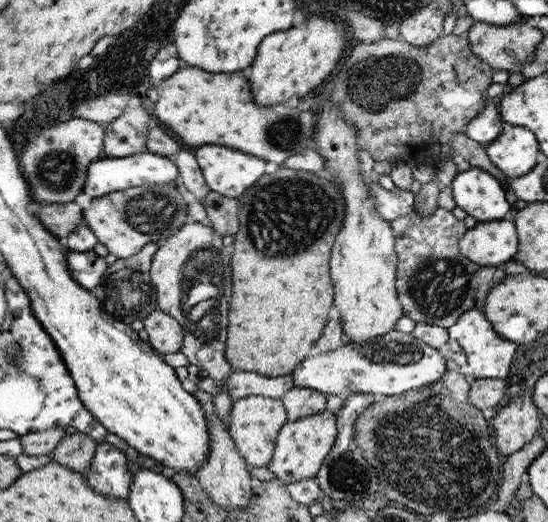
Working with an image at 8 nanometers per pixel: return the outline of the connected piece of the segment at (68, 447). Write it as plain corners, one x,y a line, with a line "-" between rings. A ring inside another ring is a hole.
76,431
65,435
51,453
54,462
84,473
91,468
99,442
95,437

